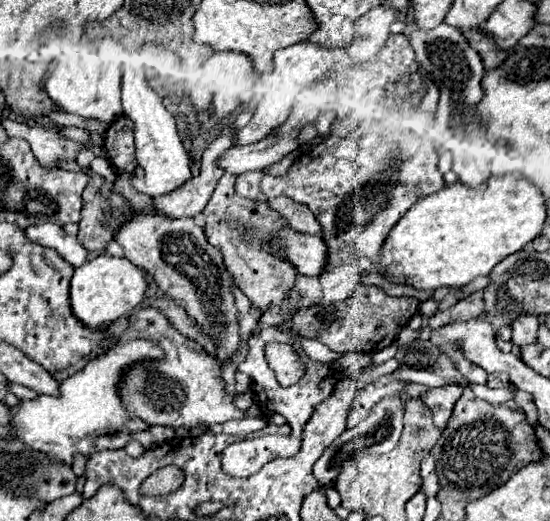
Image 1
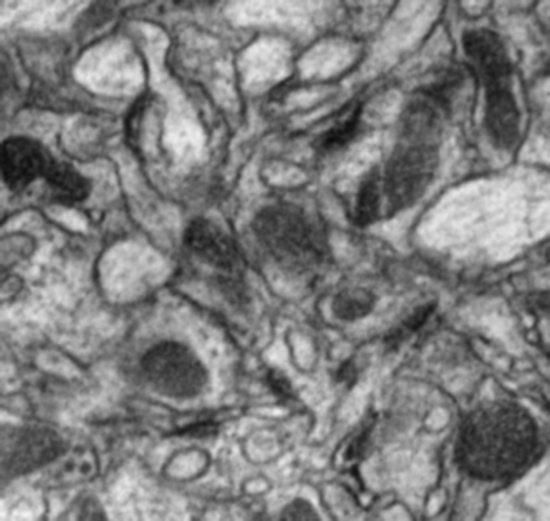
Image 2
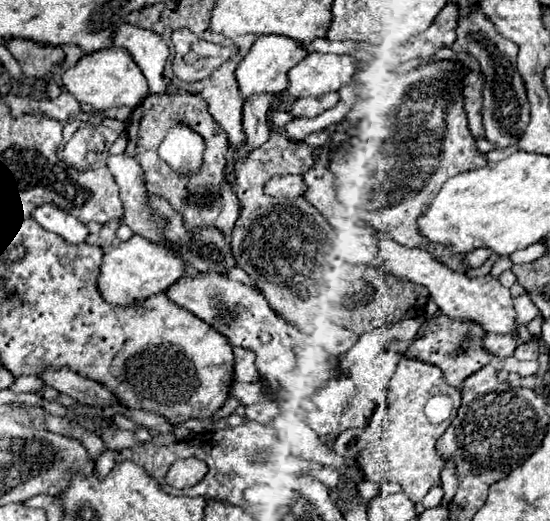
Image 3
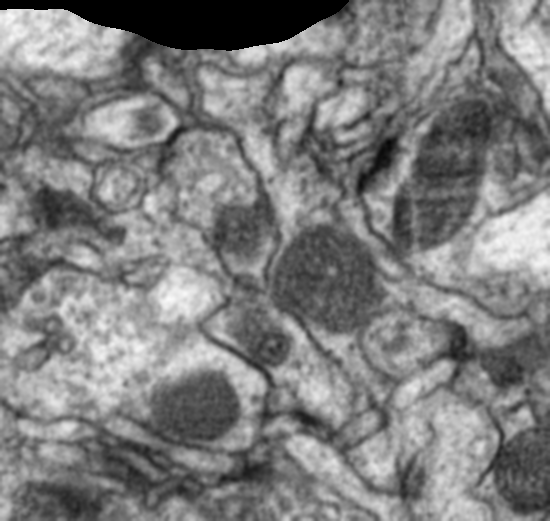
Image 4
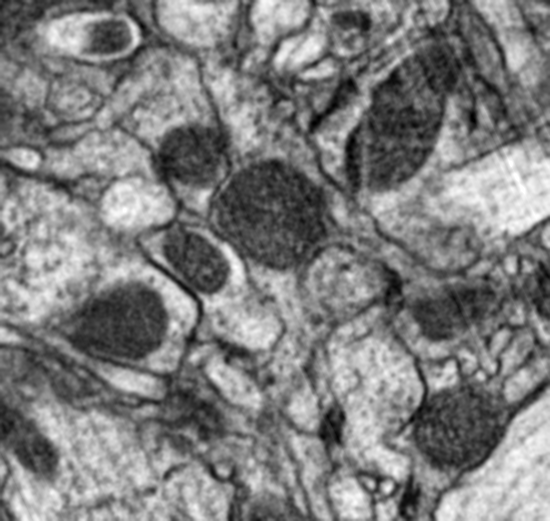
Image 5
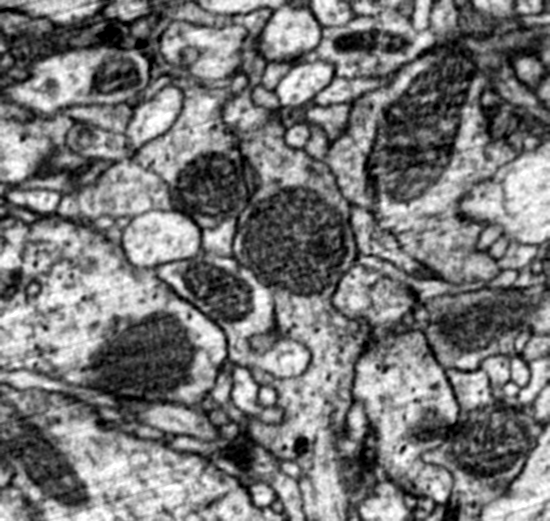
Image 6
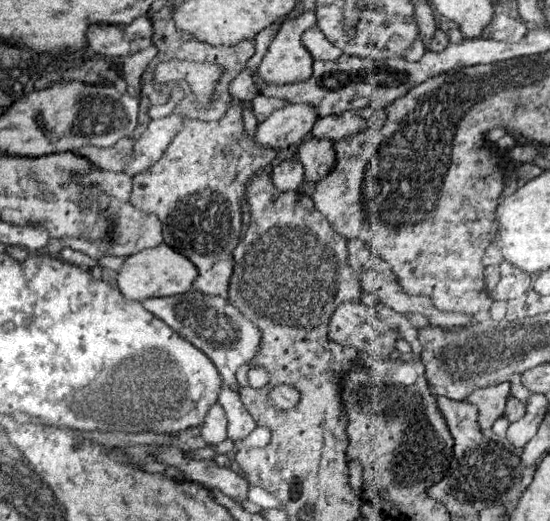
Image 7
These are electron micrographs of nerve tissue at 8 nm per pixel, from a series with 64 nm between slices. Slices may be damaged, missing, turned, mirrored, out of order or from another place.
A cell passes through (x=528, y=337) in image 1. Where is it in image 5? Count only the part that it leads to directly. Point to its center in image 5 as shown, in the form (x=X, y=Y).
(x=514, y=356)

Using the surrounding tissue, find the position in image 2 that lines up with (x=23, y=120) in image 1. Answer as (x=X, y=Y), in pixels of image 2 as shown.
(x=48, y=104)

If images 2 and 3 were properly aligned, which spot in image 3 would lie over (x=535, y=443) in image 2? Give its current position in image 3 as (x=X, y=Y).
(x=537, y=434)

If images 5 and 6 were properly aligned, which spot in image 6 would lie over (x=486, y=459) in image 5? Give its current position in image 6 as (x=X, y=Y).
(x=524, y=470)

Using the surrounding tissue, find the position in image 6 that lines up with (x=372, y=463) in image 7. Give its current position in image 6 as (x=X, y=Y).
(x=378, y=427)

